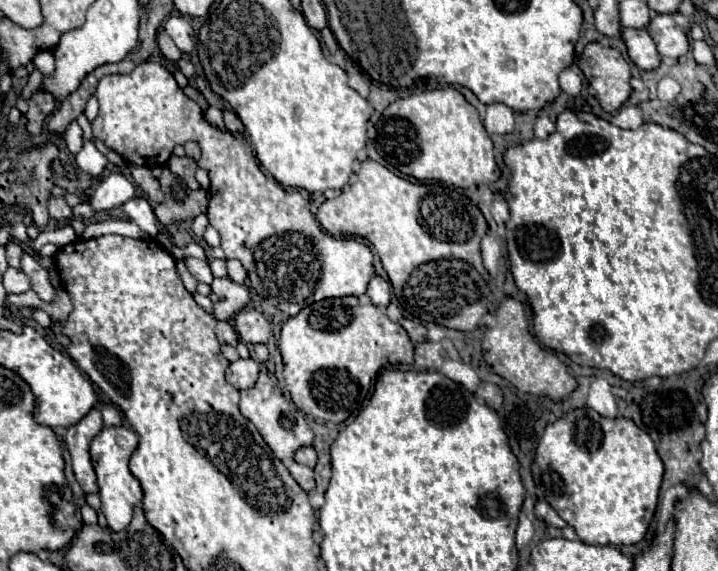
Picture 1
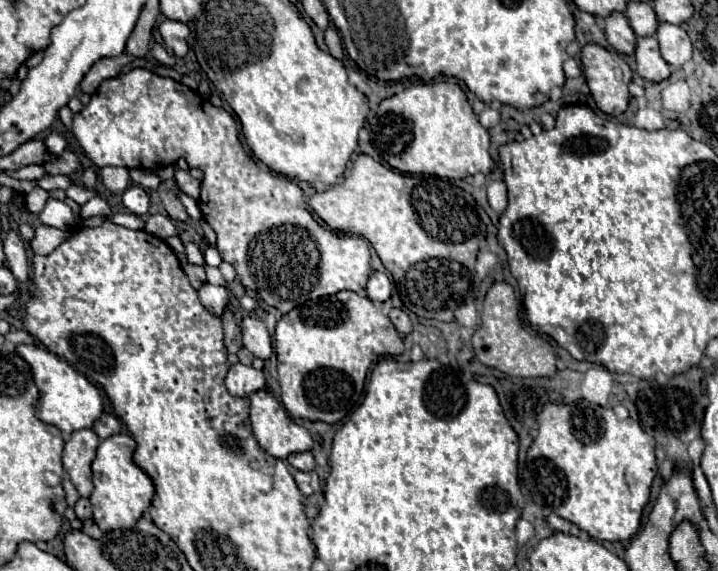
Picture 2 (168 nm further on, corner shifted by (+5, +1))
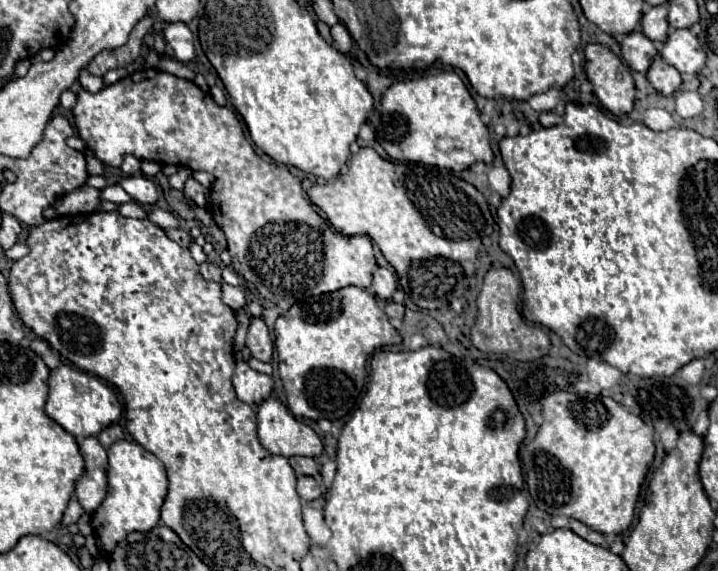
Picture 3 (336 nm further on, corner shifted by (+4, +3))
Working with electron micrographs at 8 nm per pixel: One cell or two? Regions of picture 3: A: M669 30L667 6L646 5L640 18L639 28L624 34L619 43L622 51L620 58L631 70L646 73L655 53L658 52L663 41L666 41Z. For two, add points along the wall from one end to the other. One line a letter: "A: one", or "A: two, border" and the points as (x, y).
A: two, border (639, 27), (641, 32), (658, 48)

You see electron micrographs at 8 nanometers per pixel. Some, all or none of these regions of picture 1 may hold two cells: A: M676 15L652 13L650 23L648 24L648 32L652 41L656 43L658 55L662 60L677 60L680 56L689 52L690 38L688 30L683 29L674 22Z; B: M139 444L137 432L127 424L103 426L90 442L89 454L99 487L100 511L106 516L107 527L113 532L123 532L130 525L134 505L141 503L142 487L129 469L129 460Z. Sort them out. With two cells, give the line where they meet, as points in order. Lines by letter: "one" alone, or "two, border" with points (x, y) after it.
A: one
B: one

